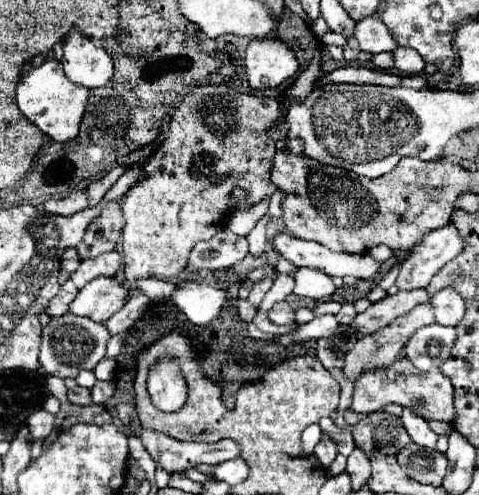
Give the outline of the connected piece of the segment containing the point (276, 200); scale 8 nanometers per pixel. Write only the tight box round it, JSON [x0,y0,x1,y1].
[268,191,282,219]

